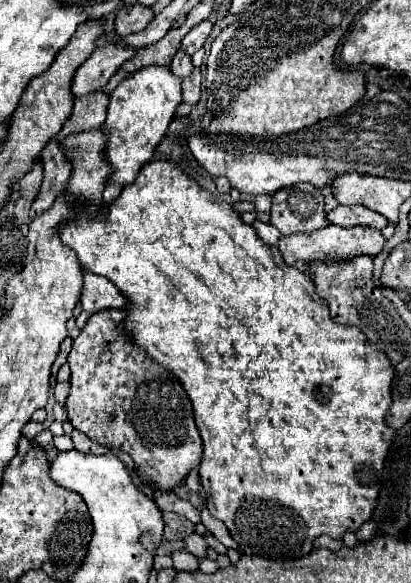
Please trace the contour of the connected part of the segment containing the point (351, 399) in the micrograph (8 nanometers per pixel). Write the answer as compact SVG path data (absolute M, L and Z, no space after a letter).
M102 126L90 132L70 134L70 138L60 140L64 156L72 164L72 174L64 186L64 194L70 206L84 204L82 206L84 216L78 216L74 220L64 220L56 228L56 232L62 244L78 254L78 260L84 270L108 278L124 294L124 298L128 300L124 330L130 334L132 344L142 348L156 364L162 364L170 374L178 376L180 384L186 388L186 394L194 408L194 420L204 442L204 456L198 470L200 470L200 482L206 494L210 494L210 498L206 500L208 510L214 510L210 514L228 526L230 536L236 542L244 544L242 554L256 554L270 560L300 558L312 550L312 542L322 534L328 534L332 538L342 538L346 530L356 532L372 516L372 510L376 506L376 496L380 490L378 472L384 468L384 460L394 438L394 432L390 432L390 428L384 424L384 416L392 400L390 384L394 368L390 360L386 358L386 354L378 352L374 344L366 340L364 332L358 326L346 326L334 322L330 318L326 302L318 296L312 278L286 266L282 254L276 248L270 248L264 240L260 240L250 224L242 222L242 212L234 210L234 206L224 202L218 194L200 188L200 184L192 176L188 176L182 168L178 168L170 160L146 162L140 168L136 180L132 184L126 184L120 196L112 204L104 206L102 192L112 174L110 162L104 160L106 144L108 136Z

